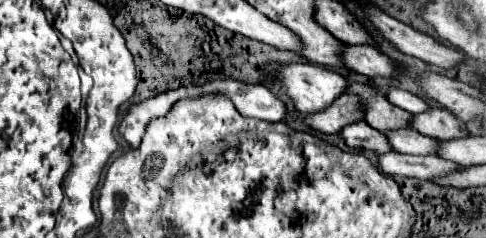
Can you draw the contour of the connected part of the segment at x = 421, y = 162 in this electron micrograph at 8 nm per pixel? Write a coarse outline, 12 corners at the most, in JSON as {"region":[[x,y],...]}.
{"region":[[376,153],[386,175],[432,179],[460,165],[436,155]]}

